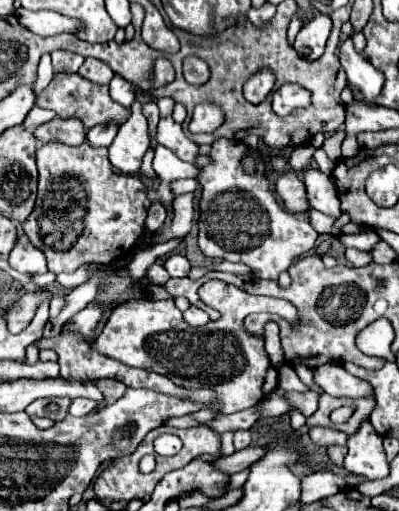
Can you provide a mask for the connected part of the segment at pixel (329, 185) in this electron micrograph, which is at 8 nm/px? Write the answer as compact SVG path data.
M305 169L303 181L307 185L307 197L309 205L321 213L327 213L331 217L339 217L339 199L337 199L337 187L333 183L331 175L321 173L319 169Z

